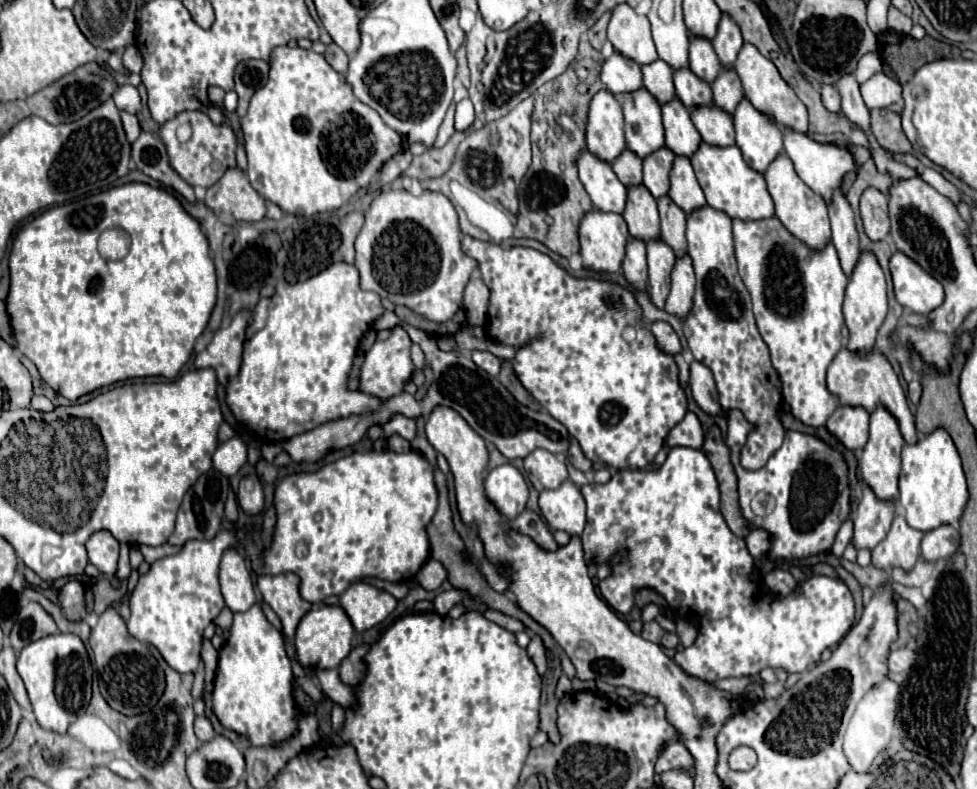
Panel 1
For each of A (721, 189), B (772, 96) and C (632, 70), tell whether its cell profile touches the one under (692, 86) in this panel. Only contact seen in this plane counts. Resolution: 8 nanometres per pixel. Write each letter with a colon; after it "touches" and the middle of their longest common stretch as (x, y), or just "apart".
A: apart
B: apart
C: apart

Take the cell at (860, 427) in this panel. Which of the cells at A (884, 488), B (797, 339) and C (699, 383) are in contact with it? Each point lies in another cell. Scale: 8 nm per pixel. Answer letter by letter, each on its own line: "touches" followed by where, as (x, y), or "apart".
A: touches (868, 433)
B: touches (831, 415)
C: apart

